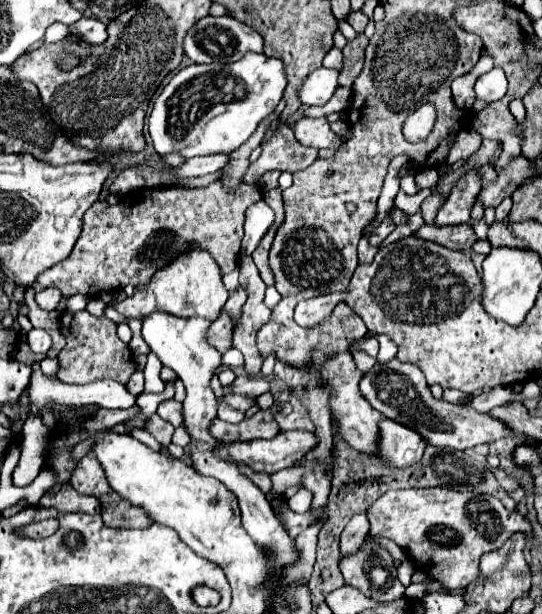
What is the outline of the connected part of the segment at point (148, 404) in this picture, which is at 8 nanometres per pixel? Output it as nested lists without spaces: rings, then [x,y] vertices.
[[[176,376],[174,380],[168,382],[162,393],[143,392],[139,394],[139,396],[137,396],[137,408],[139,408],[137,416],[133,416],[133,418],[129,418],[129,420],[125,420],[125,422],[121,422],[121,424],[111,426],[109,430],[113,430],[115,434],[131,434],[131,432],[137,430],[137,428],[145,428],[147,420],[157,412],[157,406],[159,406],[163,400],[173,398],[175,393],[174,382],[177,378],[178,376]]]

